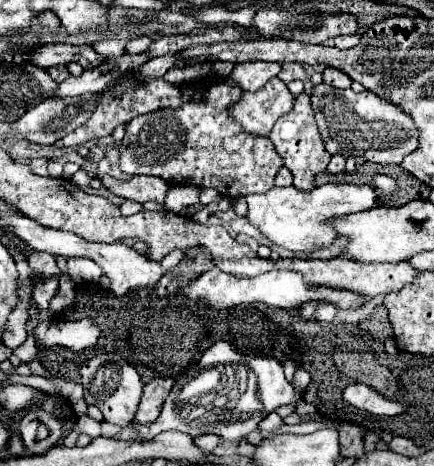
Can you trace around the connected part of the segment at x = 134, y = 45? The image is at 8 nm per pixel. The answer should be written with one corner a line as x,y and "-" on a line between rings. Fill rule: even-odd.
135,37
135,39
127,41
125,53
131,53
131,55
135,55
135,53
145,53
145,51
149,49
149,45
151,45
151,39
149,39
149,37

